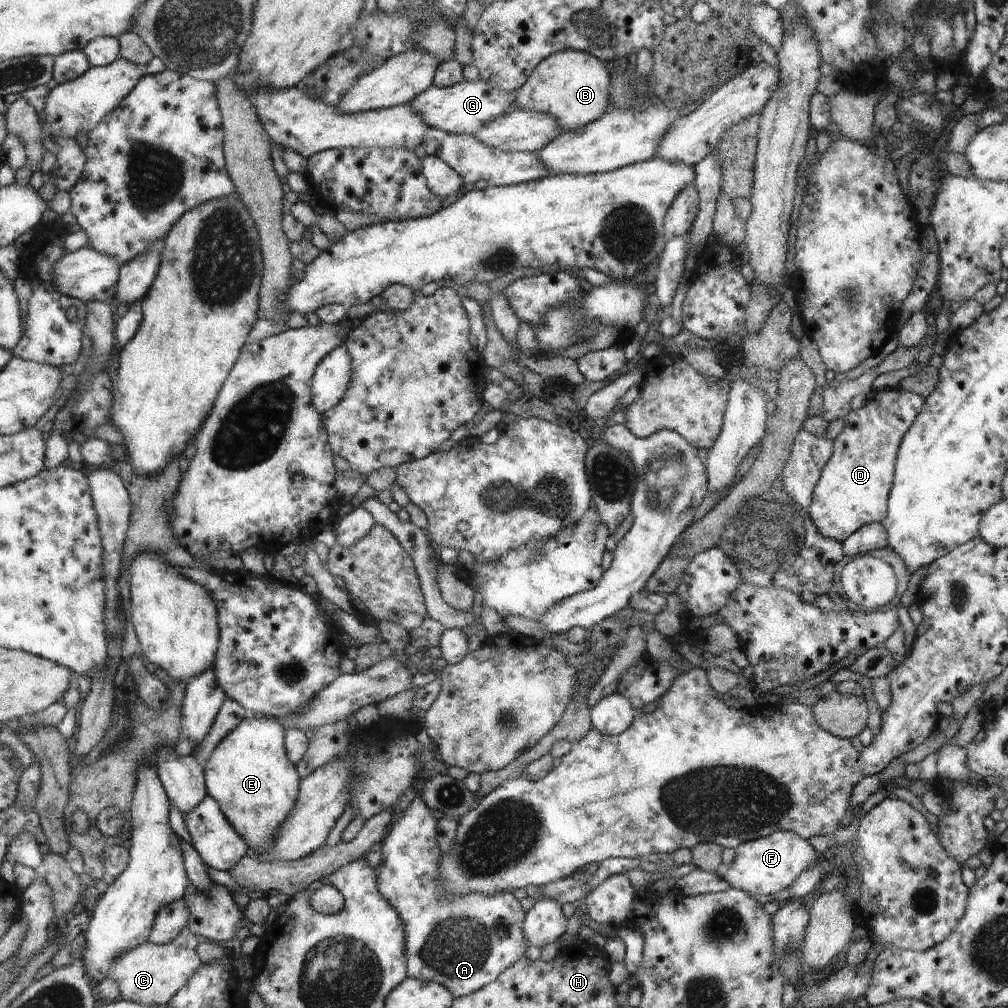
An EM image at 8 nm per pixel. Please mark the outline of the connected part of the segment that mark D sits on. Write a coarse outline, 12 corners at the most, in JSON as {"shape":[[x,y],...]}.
{"shape":[[871,390],[833,440],[808,506],[844,542],[886,518],[925,397]]}

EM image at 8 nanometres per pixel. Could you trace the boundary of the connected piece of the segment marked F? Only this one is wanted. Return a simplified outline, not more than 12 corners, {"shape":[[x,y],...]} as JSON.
{"shape":[[779,830],[735,848],[731,887],[775,894],[813,866],[807,838]]}

